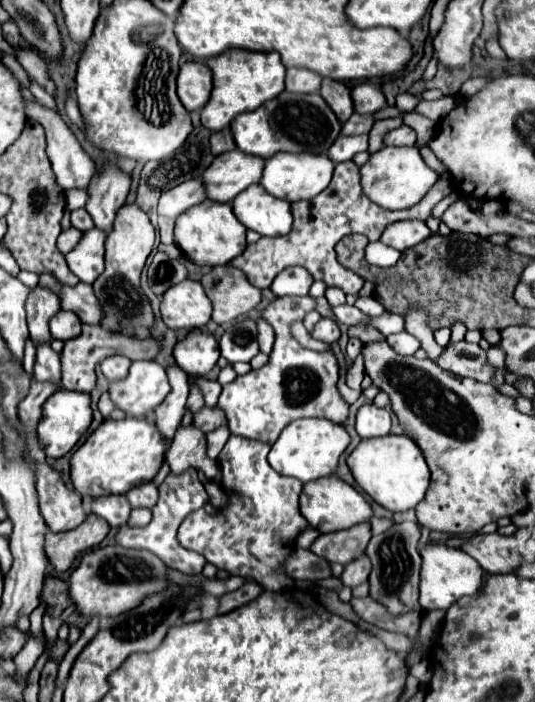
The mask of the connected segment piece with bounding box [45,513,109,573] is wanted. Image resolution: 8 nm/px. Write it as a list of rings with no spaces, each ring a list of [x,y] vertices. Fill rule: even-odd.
[[[87,513],[83,525],[65,531],[65,533],[53,533],[47,531],[45,535],[45,553],[53,565],[55,571],[63,573],[67,571],[79,553],[93,549],[99,545],[109,533],[107,521],[97,517],[95,513]]]

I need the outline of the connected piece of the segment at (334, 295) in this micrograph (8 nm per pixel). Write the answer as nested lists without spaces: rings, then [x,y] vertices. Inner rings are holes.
[[[327,287],[325,297],[327,297],[329,305],[343,305],[345,303],[345,293],[339,287]]]

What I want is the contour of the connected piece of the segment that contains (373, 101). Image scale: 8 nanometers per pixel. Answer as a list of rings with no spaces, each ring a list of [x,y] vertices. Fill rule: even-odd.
[[[357,83],[351,89],[351,97],[353,97],[355,113],[361,113],[361,115],[373,115],[385,105],[385,97],[381,89],[375,87],[373,83]]]

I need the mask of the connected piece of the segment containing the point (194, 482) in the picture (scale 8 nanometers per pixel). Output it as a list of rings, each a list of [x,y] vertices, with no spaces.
[[[187,469],[181,475],[169,473],[165,477],[163,485],[159,485],[159,501],[153,507],[151,523],[145,527],[129,527],[129,525],[121,527],[117,533],[117,543],[123,547],[129,547],[129,549],[147,549],[147,551],[155,553],[159,559],[163,559],[167,563],[167,567],[177,569],[187,575],[197,575],[205,567],[205,559],[199,553],[187,551],[185,547],[179,545],[177,529],[191,511],[201,509],[205,503],[207,503],[207,493],[205,493],[205,487],[199,481],[195,469]]]

